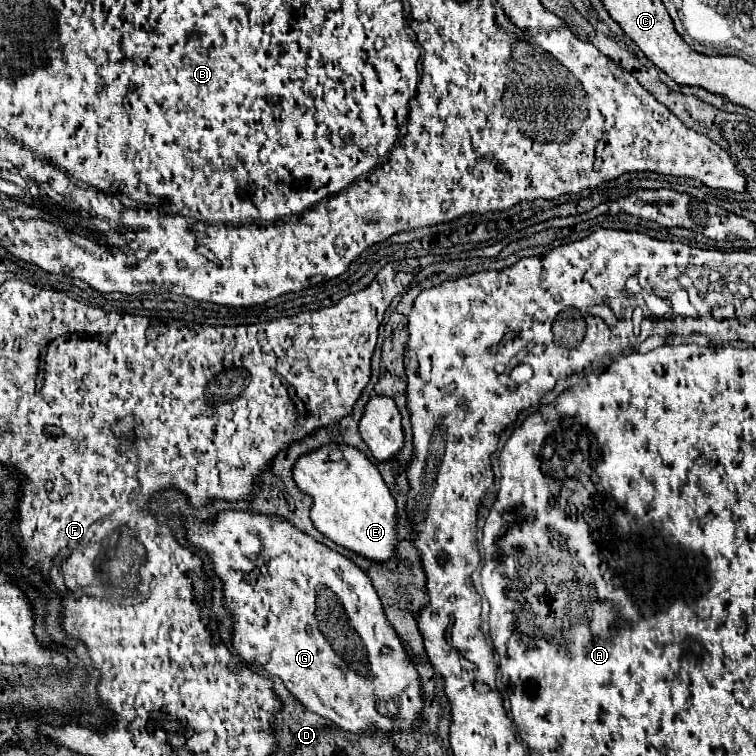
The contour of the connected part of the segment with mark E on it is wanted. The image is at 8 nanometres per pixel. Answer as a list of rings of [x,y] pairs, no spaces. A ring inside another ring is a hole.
[[[322,446],[312,454],[300,456],[294,464],[294,480],[298,488],[312,496],[312,522],[332,542],[344,546],[372,562],[396,558],[396,500],[392,498],[378,468],[356,448],[340,446],[342,460],[330,460],[330,446]]]

